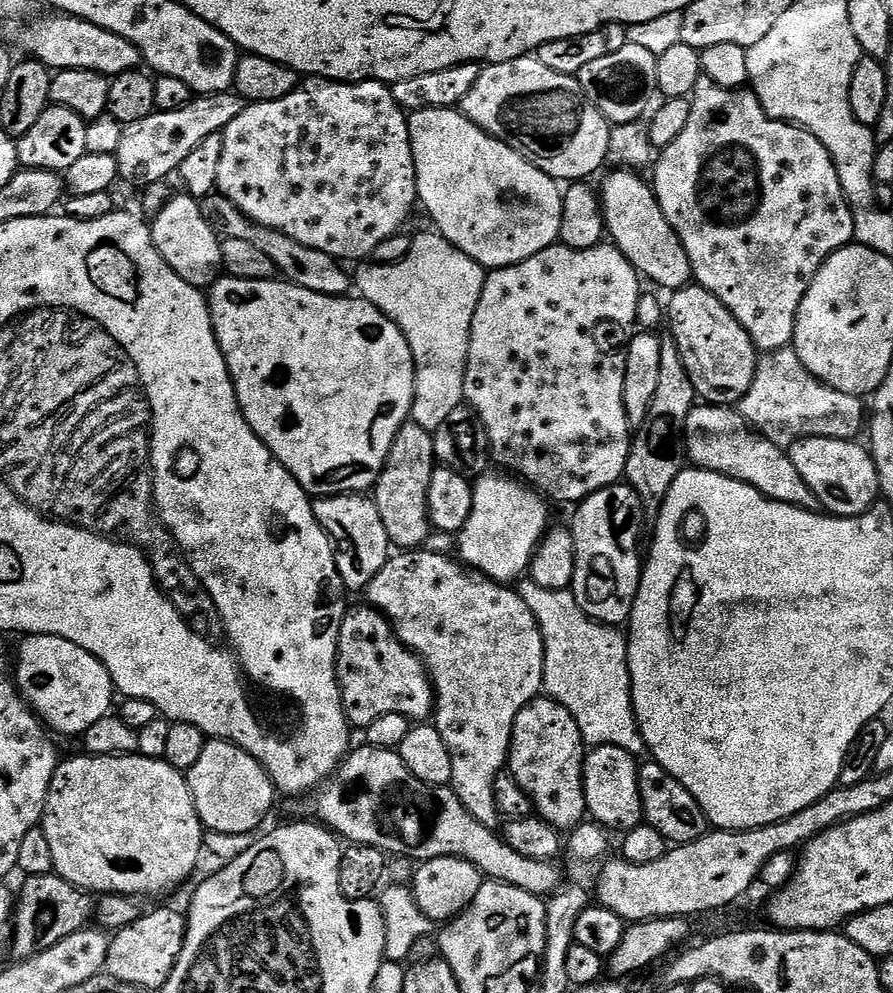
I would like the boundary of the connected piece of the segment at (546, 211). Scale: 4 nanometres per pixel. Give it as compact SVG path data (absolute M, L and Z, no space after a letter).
M423 108L408 116L412 153L416 163L416 194L433 220L435 231L474 258L485 270L514 266L534 258L538 250L557 243L562 226L562 188L522 154L484 132L456 108Z

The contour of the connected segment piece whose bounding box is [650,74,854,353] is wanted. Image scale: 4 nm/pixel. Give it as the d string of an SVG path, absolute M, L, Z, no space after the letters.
M701 74L698 82L694 86L691 94L692 109L690 110L690 122L686 122L686 130L666 146L655 161L656 177L651 177L650 183L656 193L658 202L662 206L662 214L666 214L666 222L674 226L682 246L692 263L692 275L695 283L714 293L725 306L738 318L738 322L750 334L752 345L761 353L773 352L779 348L789 347L792 343L794 326L796 325L796 315L798 306L810 286L810 282L818 274L820 267L828 261L828 258L837 252L839 248L847 248L854 240L854 218L848 205L847 198L844 197L842 182L838 182L838 170L834 170L834 162L805 128L798 128L794 124L788 124L785 120L771 120L762 110L760 99L755 92L747 87L743 88L723 88L715 84L711 78Z

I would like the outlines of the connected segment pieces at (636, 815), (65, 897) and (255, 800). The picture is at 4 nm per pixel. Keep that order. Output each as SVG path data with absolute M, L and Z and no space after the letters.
M596 746L584 758L584 797L587 815L605 829L617 828L620 834L645 823L642 794L638 790L640 764L618 746Z
M49 874L46 876L29 876L27 879L23 881L25 884L21 886L20 892L18 888L18 895L14 900L14 911L12 913L12 922L10 925L10 953L12 952L11 959L13 961L19 962L21 960L29 960L30 958L34 958L38 954L42 954L42 950L50 950L50 946L54 946L58 942L62 942L62 938L70 938L70 934L74 934L75 932L81 932L84 927L89 923L88 920L93 919L94 916L94 900L89 893L85 892L83 888L76 888L70 882L66 882L62 879L62 877L57 876L55 874Z
M209 739L198 762L186 772L194 806L209 833L244 836L252 832L268 816L272 803L278 799L276 787L266 770L254 757L228 740Z

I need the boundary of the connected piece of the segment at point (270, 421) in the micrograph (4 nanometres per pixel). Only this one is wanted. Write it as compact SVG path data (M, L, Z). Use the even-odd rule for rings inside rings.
M225 275L211 285L208 309L212 315L216 341L226 358L228 369L232 375L236 397L240 403L240 412L254 430L256 437L270 449L276 461L303 486L309 497L364 494L375 489L378 478L384 469L386 458L394 446L394 438L398 438L398 430L402 430L402 426L409 423L412 404L416 400L414 358L410 354L410 346L406 342L402 330L398 330L394 321L386 318L386 314L382 314L382 310L378 310L365 300L353 298L351 295L314 294L314 290L306 290L283 278L243 280Z

